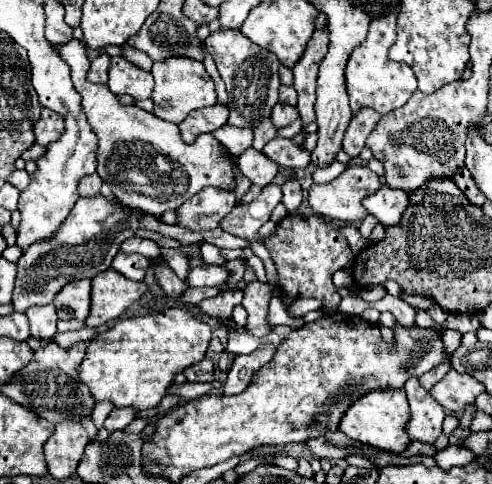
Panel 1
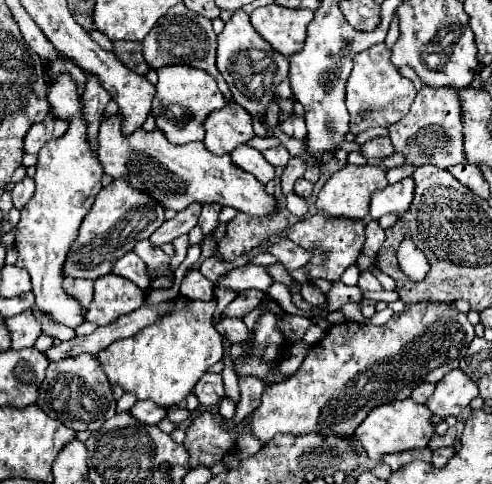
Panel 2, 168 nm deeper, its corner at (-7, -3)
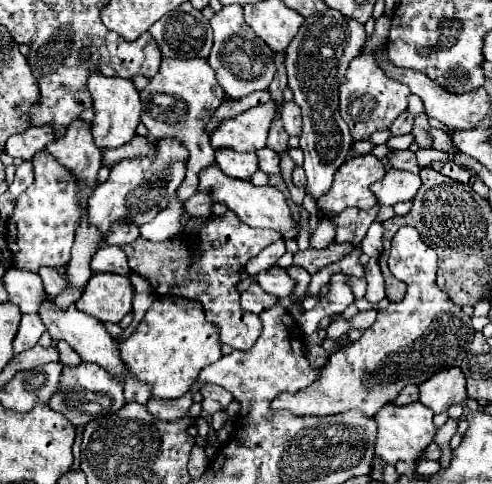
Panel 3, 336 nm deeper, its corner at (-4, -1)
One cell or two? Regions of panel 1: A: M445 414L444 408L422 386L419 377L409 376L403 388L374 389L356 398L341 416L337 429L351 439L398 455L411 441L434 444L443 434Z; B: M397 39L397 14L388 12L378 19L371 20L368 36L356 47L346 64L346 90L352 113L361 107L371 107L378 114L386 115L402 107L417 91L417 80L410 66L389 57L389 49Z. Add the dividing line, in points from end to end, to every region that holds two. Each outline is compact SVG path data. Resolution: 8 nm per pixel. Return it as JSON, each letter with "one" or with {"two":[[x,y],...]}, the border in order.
{"A":{"two":[[403,387],[408,405],[408,419],[404,424],[404,433],[411,440]]},"B":"one"}

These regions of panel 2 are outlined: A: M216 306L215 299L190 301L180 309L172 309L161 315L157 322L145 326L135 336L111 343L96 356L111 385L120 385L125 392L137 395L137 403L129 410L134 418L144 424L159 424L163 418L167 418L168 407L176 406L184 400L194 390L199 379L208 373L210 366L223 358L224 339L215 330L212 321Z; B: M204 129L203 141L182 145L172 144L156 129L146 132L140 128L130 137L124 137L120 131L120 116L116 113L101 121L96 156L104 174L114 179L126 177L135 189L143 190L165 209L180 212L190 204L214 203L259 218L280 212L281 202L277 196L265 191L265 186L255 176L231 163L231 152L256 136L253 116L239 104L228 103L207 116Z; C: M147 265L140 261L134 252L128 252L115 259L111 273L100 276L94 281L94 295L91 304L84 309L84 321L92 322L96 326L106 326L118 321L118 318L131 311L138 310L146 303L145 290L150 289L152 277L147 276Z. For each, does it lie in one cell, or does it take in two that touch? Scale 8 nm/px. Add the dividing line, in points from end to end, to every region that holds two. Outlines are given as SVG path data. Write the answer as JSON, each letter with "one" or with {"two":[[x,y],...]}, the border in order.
{"A":{"two":[[138,400],[151,399],[158,405],[167,408]]},"B":{"two":[[202,141],[213,153],[219,155],[227,153],[229,155]]},"C":{"two":[[111,273],[125,277],[144,290]]}}

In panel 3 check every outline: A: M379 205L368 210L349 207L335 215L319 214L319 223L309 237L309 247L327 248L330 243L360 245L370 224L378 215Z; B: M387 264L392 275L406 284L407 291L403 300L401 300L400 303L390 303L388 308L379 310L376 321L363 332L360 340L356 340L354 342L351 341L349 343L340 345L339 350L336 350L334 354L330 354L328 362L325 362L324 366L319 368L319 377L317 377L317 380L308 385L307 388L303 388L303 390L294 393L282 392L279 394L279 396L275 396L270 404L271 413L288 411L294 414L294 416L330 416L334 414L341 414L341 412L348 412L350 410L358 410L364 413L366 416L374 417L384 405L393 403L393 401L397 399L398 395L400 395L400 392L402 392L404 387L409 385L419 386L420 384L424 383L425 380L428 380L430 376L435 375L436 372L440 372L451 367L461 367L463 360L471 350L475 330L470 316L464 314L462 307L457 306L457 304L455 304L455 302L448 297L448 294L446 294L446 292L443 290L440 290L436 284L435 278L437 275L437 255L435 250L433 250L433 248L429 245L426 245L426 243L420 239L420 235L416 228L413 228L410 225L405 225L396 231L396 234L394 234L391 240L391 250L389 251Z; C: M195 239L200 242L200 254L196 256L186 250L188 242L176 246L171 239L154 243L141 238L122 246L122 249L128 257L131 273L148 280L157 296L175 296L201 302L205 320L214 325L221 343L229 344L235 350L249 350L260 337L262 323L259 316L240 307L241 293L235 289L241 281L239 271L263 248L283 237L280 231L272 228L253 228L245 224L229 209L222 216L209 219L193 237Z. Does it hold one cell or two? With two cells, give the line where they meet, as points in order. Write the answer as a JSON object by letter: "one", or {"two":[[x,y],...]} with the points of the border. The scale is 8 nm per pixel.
{"A":{"two":[[331,215],[328,218],[334,226],[333,242]]},"B":"one","C":"one"}

